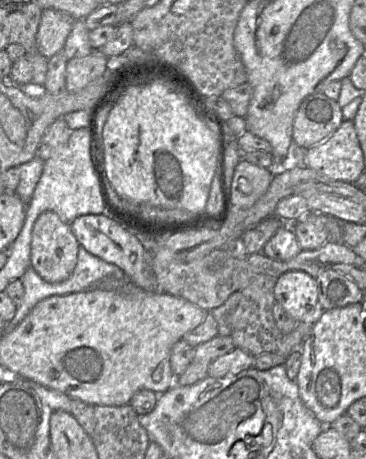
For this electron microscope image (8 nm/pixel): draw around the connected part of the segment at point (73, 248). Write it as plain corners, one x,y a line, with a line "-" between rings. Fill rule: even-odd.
45,211
37,218
31,243
31,267
47,282
59,283
67,280
73,273
78,260
80,244
69,223
53,211

